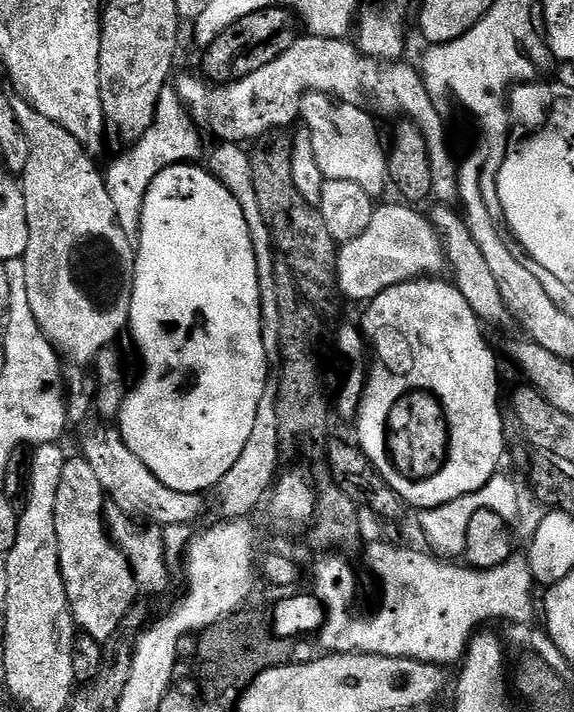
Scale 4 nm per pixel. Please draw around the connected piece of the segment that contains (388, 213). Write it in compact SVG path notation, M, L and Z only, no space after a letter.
M407 203L384 204L373 211L370 226L358 238L343 241L334 257L334 279L339 295L367 302L390 286L443 273L446 257L443 243L431 219Z

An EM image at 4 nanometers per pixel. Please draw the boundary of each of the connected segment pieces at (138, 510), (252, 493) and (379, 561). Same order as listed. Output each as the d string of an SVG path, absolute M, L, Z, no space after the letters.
M112 426L104 427L108 428L100 428L93 436L85 438L82 458L90 462L98 482L102 482L105 497L116 504L118 510L122 510L127 516L163 526L165 529L172 528L175 524L192 524L203 514L205 499L203 495L170 490L170 486L158 482L158 478L154 478L154 474L146 470L142 458L138 458L138 454L134 454L134 450L126 446L119 431Z
M261 406L258 418L254 418L254 431L250 433L242 454L238 454L238 462L234 462L234 466L226 470L218 485L220 508L225 512L225 517L251 517L253 515L251 512L263 502L264 495L266 500L274 488L274 479L278 474L276 467L280 464L280 452L282 453L282 445L278 434L278 414L275 407Z
M372 544L368 564L380 579L380 609L373 616L352 616L356 576L340 554L320 554L312 568L312 584L326 613L318 639L328 654L364 652L367 656L401 656L437 666L459 665L468 642L487 620L512 616L512 624L532 624L534 581L527 555L514 554L490 570L461 566L427 551Z

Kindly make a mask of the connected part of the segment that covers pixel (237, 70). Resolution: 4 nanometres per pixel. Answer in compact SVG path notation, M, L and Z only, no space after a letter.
M273 6L266 12L250 14L234 22L203 53L205 54L203 75L217 84L230 83L253 74L256 70L262 70L262 66L286 54L286 50L290 50L290 46L294 46L294 42L298 39L298 31L296 32L298 17L295 11L285 8Z

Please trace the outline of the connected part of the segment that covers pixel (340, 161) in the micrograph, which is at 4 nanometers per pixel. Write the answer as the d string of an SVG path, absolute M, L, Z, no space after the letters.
M310 92L300 103L300 117L311 134L314 158L325 180L348 180L380 198L388 188L388 161L384 145L371 116L361 105L346 103L323 92Z

